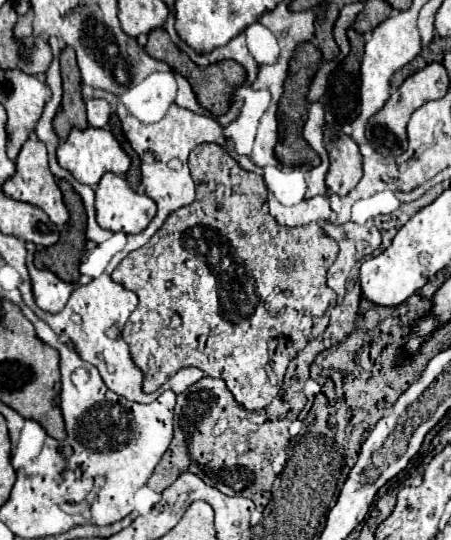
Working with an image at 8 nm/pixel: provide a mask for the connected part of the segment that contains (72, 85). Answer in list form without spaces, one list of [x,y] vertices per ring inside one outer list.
[[[66,47],[60,55],[60,67],[62,67],[62,83],[64,83],[64,97],[62,105],[54,117],[54,129],[60,141],[68,137],[72,127],[86,129],[86,107],[84,99],[80,95],[82,89],[82,79],[80,79],[80,69],[76,65],[76,55],[72,47]]]

